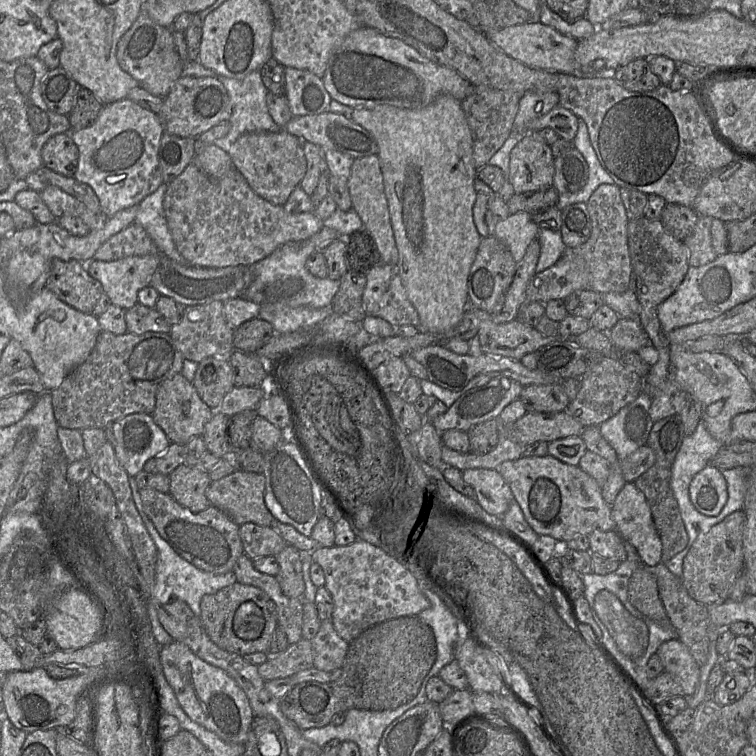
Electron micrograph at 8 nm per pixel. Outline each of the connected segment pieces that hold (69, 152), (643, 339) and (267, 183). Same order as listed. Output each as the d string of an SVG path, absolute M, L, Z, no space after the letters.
M70 132L59 133L47 140L41 156L43 166L61 175L73 177L78 167L79 149Z
M621 317L608 331L608 337L619 354L637 352L641 347L652 344L638 319Z
M284 129L244 133L230 146L228 155L251 189L274 205L285 204L292 191L299 186L307 167L302 140Z

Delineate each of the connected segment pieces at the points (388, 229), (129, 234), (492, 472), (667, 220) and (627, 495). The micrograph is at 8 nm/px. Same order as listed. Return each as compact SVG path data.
M376 154L353 160L350 175L347 179L347 188L352 202L352 209L362 220L363 229L367 231L374 240L382 262L390 265L397 265L398 249L396 246L387 200L384 193L380 163Z
M136 222L112 235L94 254L100 261L115 261L128 256L145 256L160 254L157 246Z
M466 469L462 477L474 488L480 506L491 515L502 517L515 500L509 484L497 469Z
M666 204L660 220L674 238L684 241L693 232L699 218L692 207Z
M634 482L625 483L611 507L615 531L637 550L640 561L651 567L660 563L661 539L645 495Z

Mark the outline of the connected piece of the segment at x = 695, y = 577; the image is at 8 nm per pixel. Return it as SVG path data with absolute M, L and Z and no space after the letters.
M742 510L733 512L693 543L683 560L682 574L683 586L692 599L703 605L722 604L729 599L731 589L744 566L745 524L745 513Z

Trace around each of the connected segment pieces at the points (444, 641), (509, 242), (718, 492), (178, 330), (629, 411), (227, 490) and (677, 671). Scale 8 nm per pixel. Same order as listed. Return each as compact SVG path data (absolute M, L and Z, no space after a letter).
M423 587L422 593L430 602L430 607L421 611L418 618L429 625L435 635L437 655L427 676L438 676L442 667L454 660L456 642L464 635L457 616L445 606L432 587Z
M527 212L512 214L495 225L493 237L509 249L516 262L523 259L529 245L537 238L539 227L533 215Z
M708 465L692 479L690 500L695 509L707 516L717 516L728 497L727 483L718 468Z
M213 301L208 304L186 306L182 320L171 327L169 335L185 360L199 363L208 357L228 359L233 353L235 329L226 321L223 305L224 302Z
M643 391L633 402L599 425L602 436L616 451L619 461L646 445L654 425L649 410L652 395Z
M235 470L230 475L211 482L206 489L206 497L211 506L223 510L239 526L245 523L254 523L269 527L279 534L287 545L292 545L302 553L312 553L319 547L323 547L311 537L299 533L291 525L282 523L276 519L265 505L264 493L264 475L262 473L246 472L243 470Z
M676 638L664 642L656 654L660 658L664 672L678 681L685 696L693 695L699 686L700 666L688 648Z

